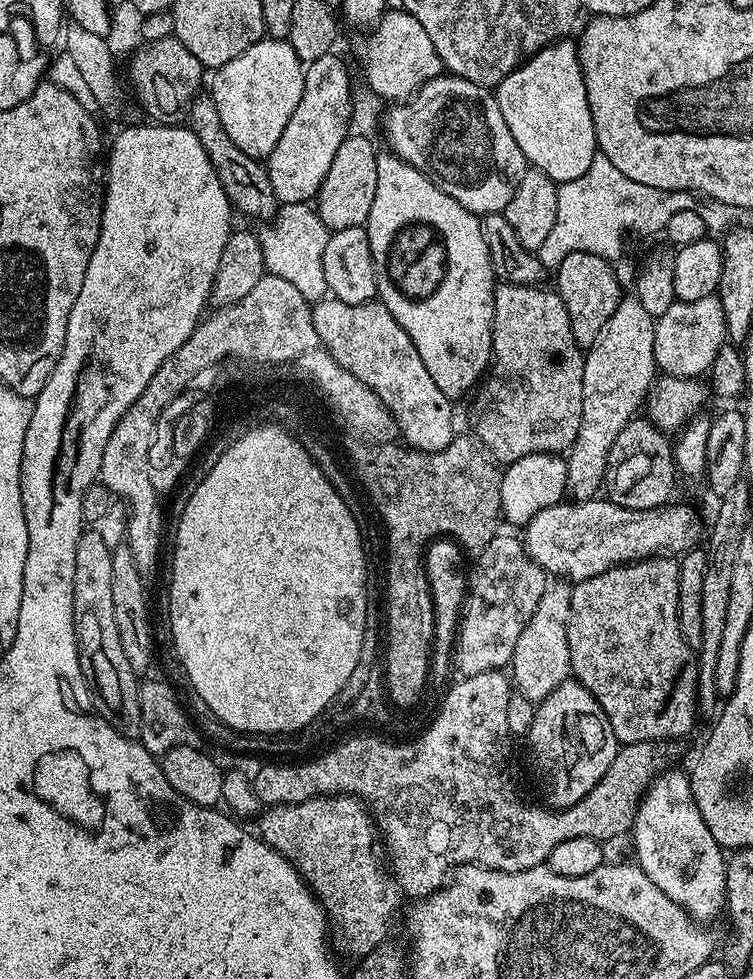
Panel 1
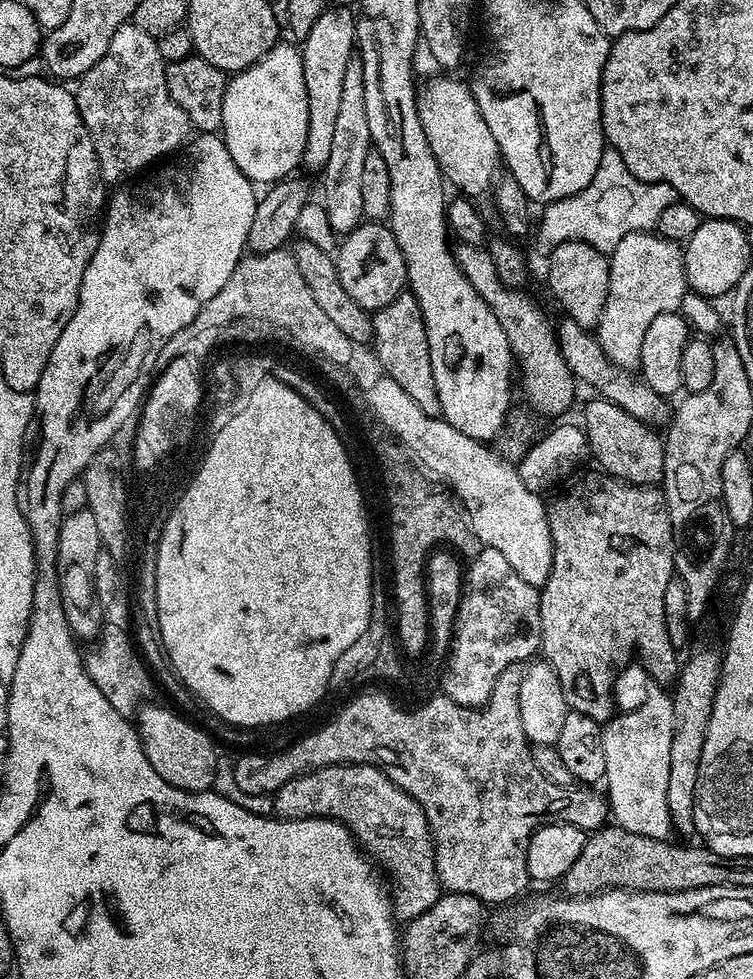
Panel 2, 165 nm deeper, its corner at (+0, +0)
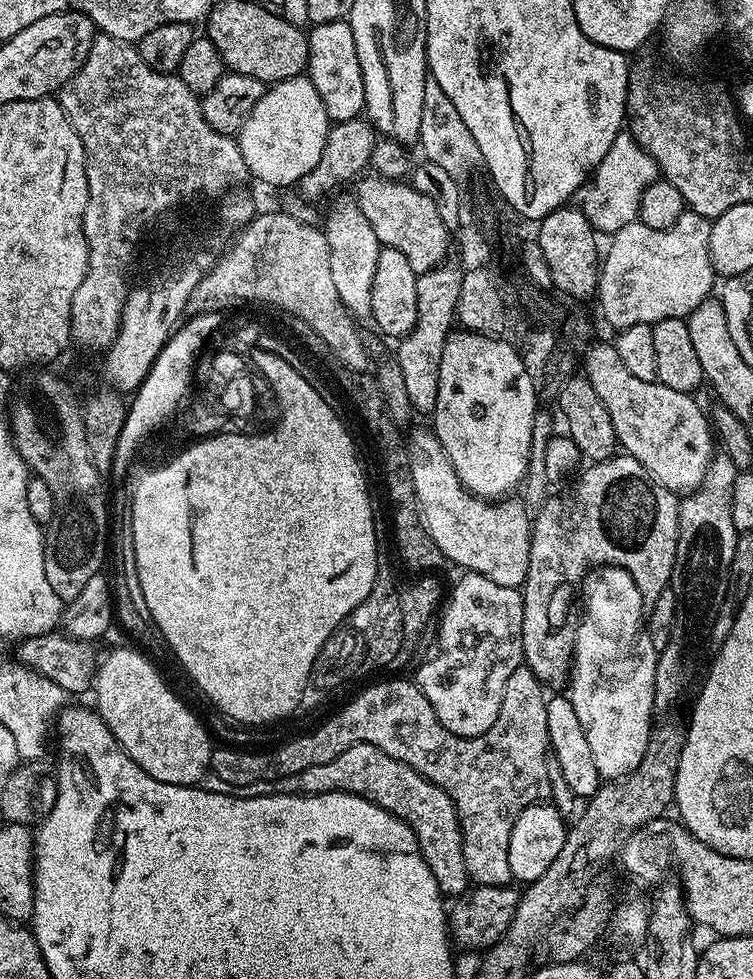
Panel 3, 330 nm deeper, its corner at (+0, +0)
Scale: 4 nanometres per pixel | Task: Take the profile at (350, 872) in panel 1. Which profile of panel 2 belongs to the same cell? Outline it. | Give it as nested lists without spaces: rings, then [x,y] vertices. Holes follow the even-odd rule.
[[[331,764],[325,768],[316,768],[312,772],[286,782],[274,793],[274,812],[277,817],[286,820],[301,820],[307,816],[327,816],[339,820],[352,831],[361,849],[381,869],[388,871],[392,879],[390,899],[392,914],[397,921],[407,922],[418,918],[418,914],[426,914],[434,902],[442,895],[440,876],[436,872],[436,848],[432,845],[432,834],[428,830],[426,814],[422,814],[422,806],[406,790],[402,790],[391,780],[387,771],[376,764]]]

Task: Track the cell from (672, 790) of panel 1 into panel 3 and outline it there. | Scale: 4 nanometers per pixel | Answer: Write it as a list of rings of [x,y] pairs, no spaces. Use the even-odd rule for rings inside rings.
[[[611,566],[593,567],[584,577],[582,600],[583,596],[584,613],[581,616],[579,613],[572,643],[570,699],[574,714],[578,714],[582,734],[590,746],[594,766],[598,766],[598,774],[605,781],[615,782],[629,776],[648,749],[648,739],[654,727],[654,670],[658,654],[650,643],[644,599],[628,572]]]

